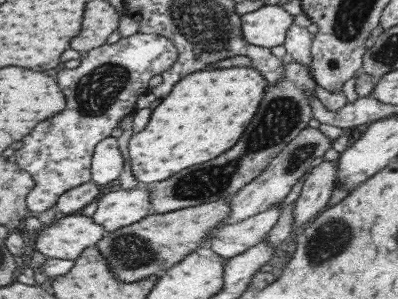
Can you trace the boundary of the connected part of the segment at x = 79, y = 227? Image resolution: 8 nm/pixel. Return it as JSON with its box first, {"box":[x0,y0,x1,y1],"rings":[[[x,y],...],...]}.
{"box":[37,213,109,260],"rings":[[[81,213],[66,215],[38,231],[37,248],[43,258],[78,260],[89,248],[96,247],[106,238],[109,230],[103,224],[98,224],[94,216]]]}

